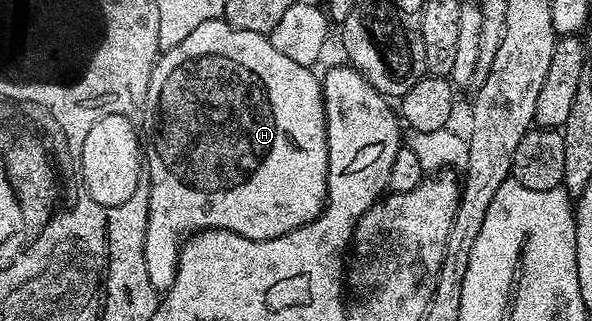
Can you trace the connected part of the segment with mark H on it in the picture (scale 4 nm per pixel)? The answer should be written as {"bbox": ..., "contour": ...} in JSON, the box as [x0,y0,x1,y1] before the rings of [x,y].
{"bbox":[141,18,327,292],"contour":[[[209,18],[205,24],[193,28],[193,32],[189,32],[189,36],[185,36],[177,48],[160,53],[149,76],[147,98],[143,102],[143,114],[146,117],[141,122],[141,146],[147,149],[145,177],[149,183],[148,226],[143,231],[143,273],[149,276],[152,291],[165,292],[171,287],[175,279],[175,267],[179,265],[179,247],[196,228],[232,230],[249,240],[260,242],[285,236],[285,232],[293,232],[309,224],[322,212],[327,204],[327,129],[323,89],[317,74],[315,78],[315,72],[312,67],[296,64],[294,60],[289,60],[289,56],[277,52],[268,35],[238,30],[226,20],[217,18]]]}

